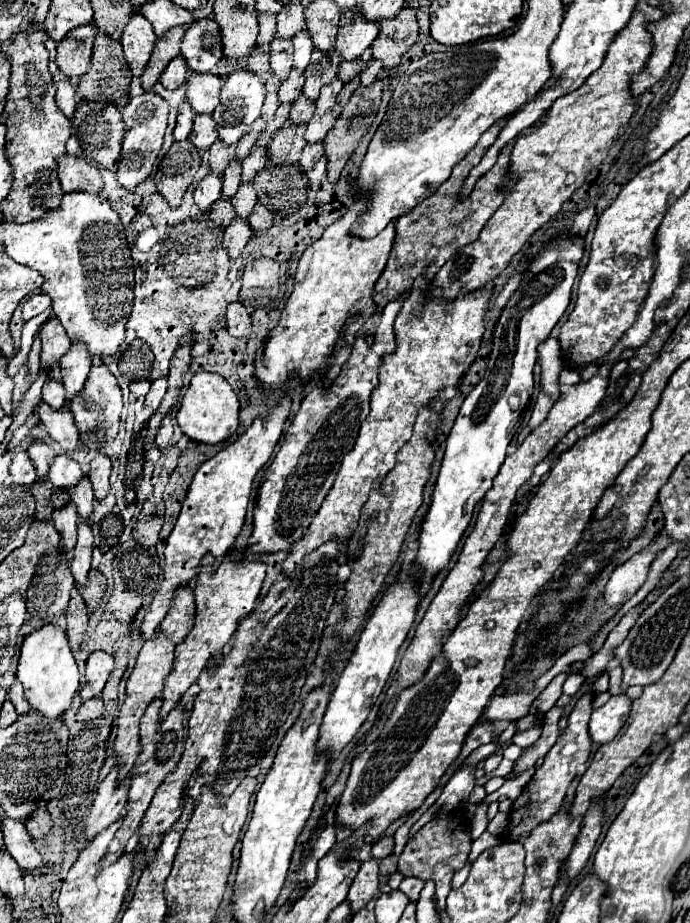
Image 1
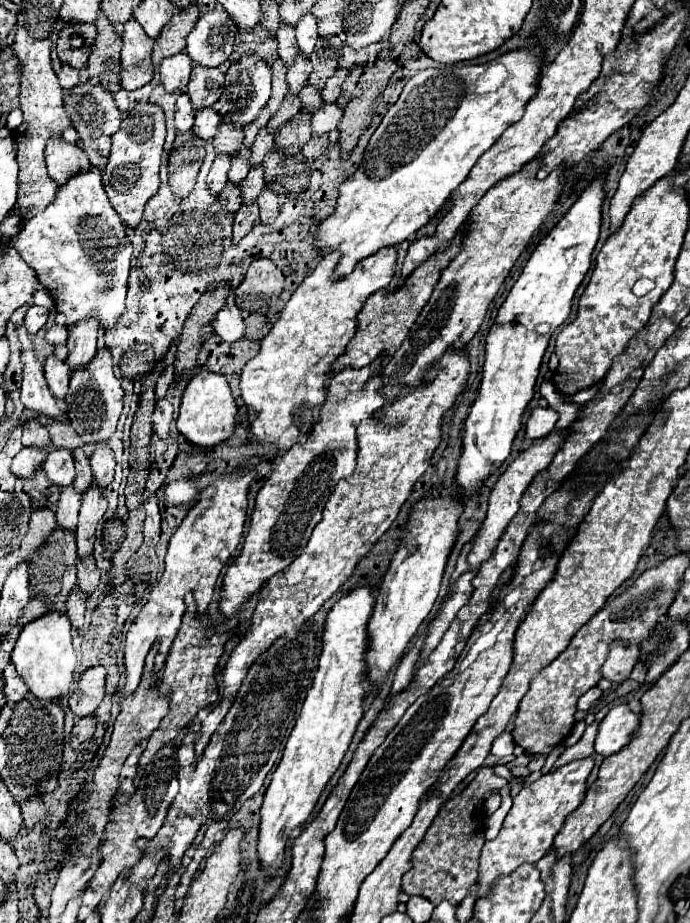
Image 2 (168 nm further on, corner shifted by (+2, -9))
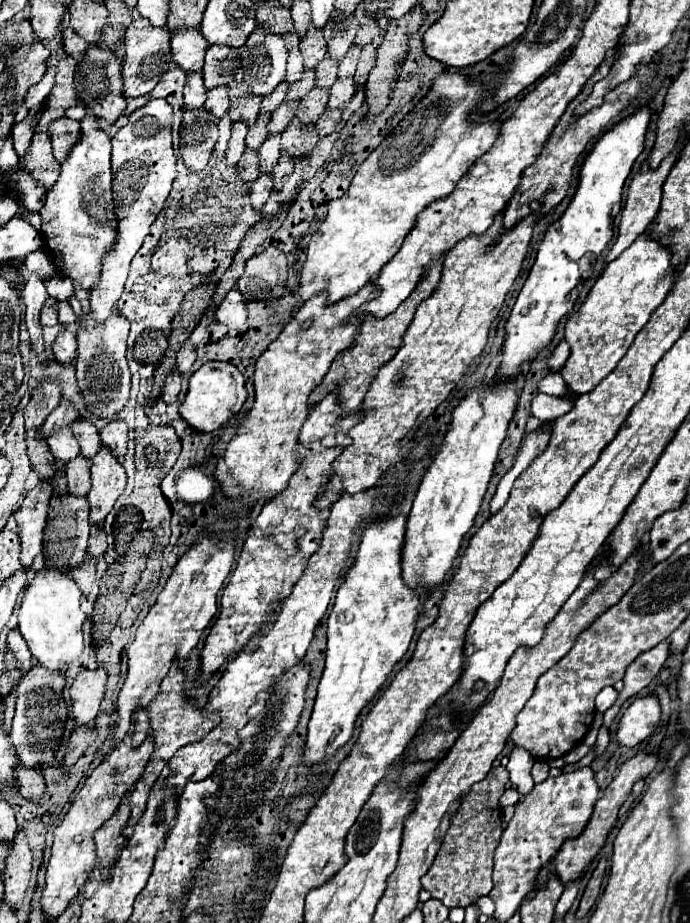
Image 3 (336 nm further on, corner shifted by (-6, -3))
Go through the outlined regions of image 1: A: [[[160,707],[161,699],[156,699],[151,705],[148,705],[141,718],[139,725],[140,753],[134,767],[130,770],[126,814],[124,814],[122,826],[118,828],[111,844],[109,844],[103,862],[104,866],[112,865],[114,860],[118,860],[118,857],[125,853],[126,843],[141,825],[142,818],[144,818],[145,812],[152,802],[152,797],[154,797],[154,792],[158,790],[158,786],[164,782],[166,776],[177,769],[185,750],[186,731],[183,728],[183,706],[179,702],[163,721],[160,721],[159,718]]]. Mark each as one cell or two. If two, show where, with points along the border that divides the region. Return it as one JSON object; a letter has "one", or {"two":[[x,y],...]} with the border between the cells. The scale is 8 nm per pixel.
{"A":"one"}

